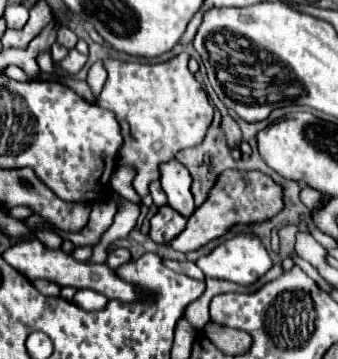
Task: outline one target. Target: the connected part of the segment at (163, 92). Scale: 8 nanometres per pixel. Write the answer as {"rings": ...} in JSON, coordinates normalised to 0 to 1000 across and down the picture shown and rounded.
{"rings":[[[533,148],[467,181],[367,175],[349,164],[302,164],[320,198],[314,237],[290,265],[290,292],[320,304],[355,337],[367,404],[355,448],[402,471],[396,526],[414,549],[438,538],[444,504],[473,499],[467,460],[521,437],[527,421],[592,404],[627,343],[633,304],[598,237],[556,198],[556,148]]]}

